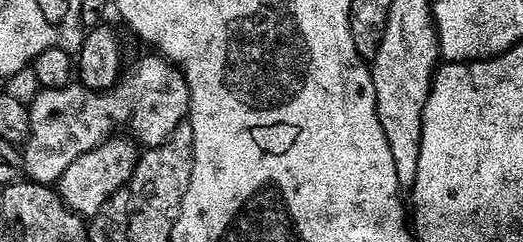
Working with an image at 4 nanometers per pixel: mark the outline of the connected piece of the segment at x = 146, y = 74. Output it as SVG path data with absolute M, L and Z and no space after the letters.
M149 52L130 70L128 67L124 77L109 90L88 90L80 84L46 86L28 103L28 108L29 133L20 151L23 170L32 181L53 184L63 176L63 172L67 172L74 160L79 160L85 152L91 152L124 122L129 125L128 133L142 147L158 146L167 140L175 127L186 121L189 85L184 74L169 59Z

